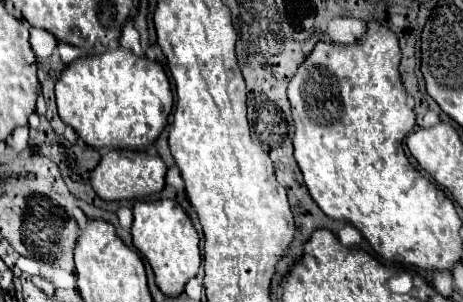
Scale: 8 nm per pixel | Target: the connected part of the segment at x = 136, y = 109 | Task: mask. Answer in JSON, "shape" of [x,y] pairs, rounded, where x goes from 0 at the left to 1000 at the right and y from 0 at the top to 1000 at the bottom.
{"shape":[[[263,152],[229,166],[225,179],[199,179],[164,192],[134,232],[134,252],[121,272],[121,344],[130,391],[164,430],[164,444],[203,490],[246,483],[246,490],[315,490],[324,483],[359,417],[367,358],[371,358],[371,298],[363,252],[346,205],[324,199],[320,185],[294,185],[285,166]]]}

